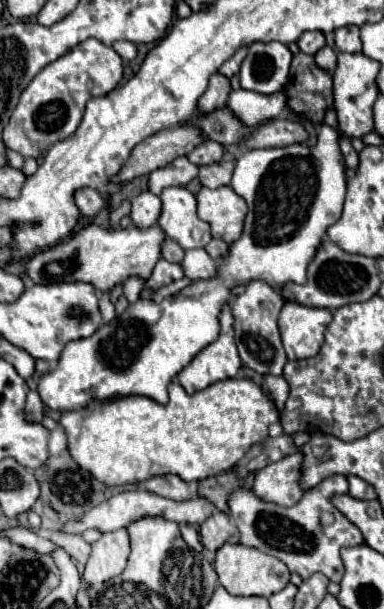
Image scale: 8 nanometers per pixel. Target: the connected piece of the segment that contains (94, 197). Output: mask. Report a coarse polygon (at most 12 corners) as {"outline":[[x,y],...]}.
{"outline":[[83,188],[75,202],[87,218],[105,208],[103,196]]}

